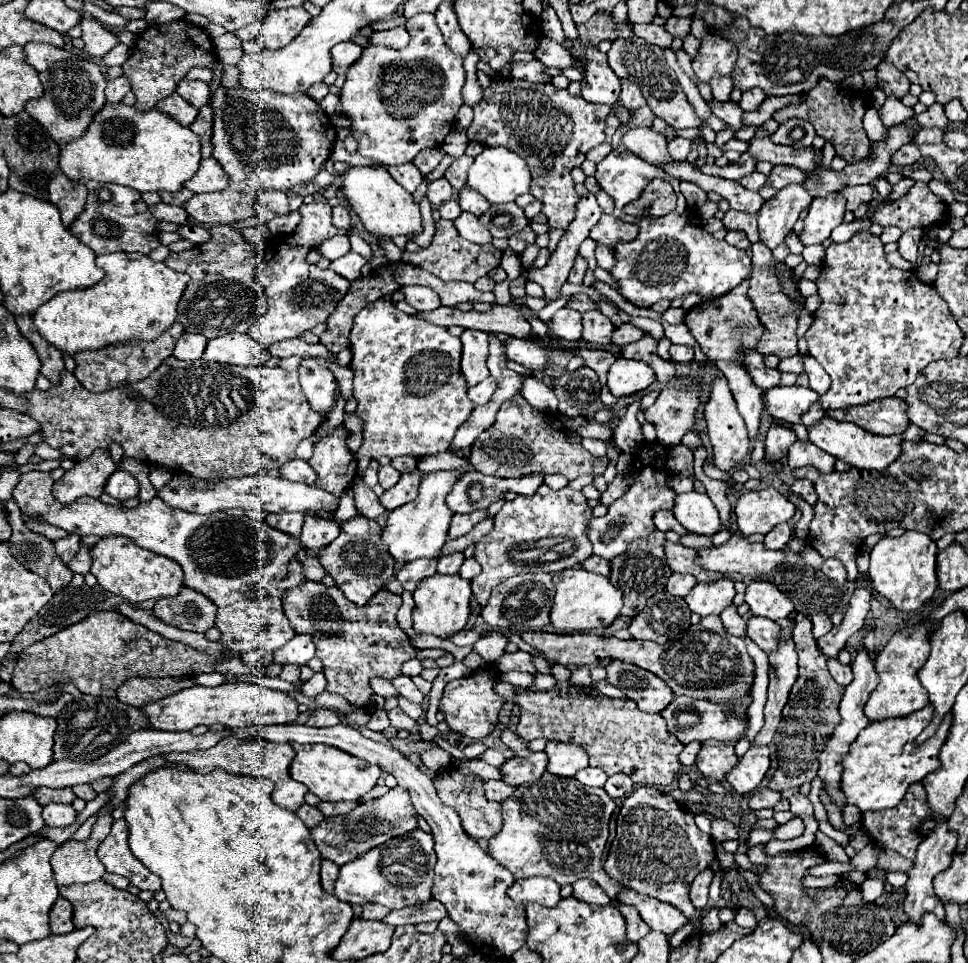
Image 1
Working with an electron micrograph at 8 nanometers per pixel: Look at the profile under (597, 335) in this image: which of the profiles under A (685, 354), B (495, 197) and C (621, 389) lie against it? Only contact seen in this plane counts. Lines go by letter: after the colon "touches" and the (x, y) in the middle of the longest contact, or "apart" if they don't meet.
A: apart
B: apart
C: apart

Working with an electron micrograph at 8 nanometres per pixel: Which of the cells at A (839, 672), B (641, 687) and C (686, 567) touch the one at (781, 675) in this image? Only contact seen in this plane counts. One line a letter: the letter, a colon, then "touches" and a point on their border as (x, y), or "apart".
A: apart
B: apart
C: apart

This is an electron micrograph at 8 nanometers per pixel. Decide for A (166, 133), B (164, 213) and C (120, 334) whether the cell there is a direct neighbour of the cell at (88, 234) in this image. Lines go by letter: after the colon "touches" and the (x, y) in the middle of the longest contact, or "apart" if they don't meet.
A: touches (114, 183)
B: touches (152, 214)
C: touches (123, 251)

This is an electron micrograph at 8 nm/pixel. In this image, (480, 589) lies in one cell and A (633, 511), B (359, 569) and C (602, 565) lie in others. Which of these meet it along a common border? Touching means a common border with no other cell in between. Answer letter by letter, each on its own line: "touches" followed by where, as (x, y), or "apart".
A: touches (588, 536)
B: apart
C: touches (586, 559)

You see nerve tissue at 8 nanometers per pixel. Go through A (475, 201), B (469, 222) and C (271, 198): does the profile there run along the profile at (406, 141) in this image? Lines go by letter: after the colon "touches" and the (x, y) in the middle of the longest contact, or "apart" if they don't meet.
A: apart
B: apart
C: apart

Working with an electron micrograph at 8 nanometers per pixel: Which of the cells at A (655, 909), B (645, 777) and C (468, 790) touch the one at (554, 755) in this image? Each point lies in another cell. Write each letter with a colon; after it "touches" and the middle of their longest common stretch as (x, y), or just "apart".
A: apart
B: touches (575, 744)
C: apart

